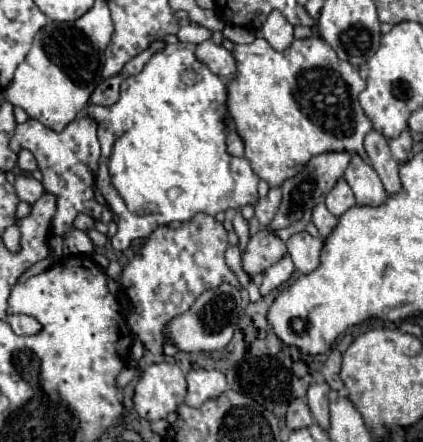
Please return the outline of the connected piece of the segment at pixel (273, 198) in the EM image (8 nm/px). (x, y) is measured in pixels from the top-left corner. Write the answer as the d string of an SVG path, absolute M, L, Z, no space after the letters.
M279 187L269 189L267 197L259 199L259 201L255 203L255 215L257 215L257 219L259 219L259 223L261 223L263 227L269 225L269 221L273 219L273 213L277 213L277 205L279 205L279 203L281 203L281 189L279 189Z

